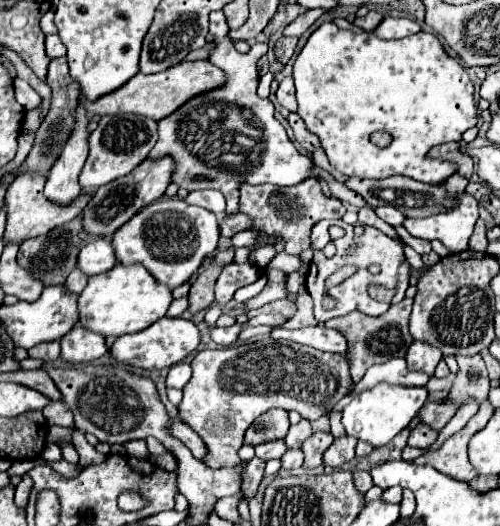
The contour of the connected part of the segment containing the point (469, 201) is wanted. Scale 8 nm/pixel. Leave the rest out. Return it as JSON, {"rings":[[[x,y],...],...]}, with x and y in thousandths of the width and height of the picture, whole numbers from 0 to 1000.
{"rings":[[[914,367],[914,394],[886,405],[866,409],[862,416],[822,416],[814,413],[806,420],[806,432],[838,454],[866,458],[878,454],[890,470],[898,470],[906,481],[930,477],[938,451],[946,443],[946,428],[958,416],[954,382],[938,367]]]}

